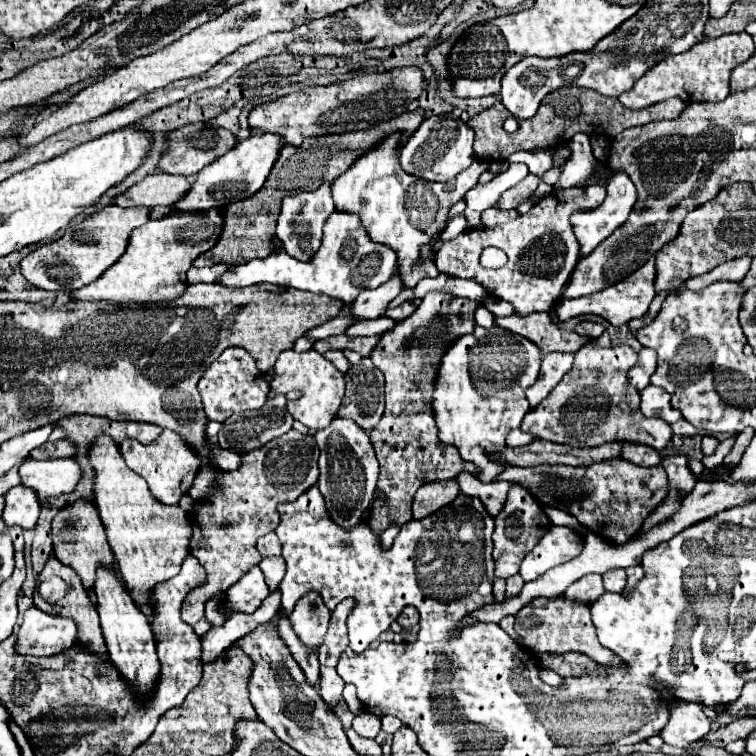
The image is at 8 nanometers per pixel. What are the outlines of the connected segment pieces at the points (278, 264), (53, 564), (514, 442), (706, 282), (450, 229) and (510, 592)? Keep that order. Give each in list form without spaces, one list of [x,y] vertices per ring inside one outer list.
[[[333,212],[327,218],[323,244],[319,252],[307,260],[295,260],[289,256],[283,248],[269,254],[267,258],[255,258],[243,266],[237,266],[235,270],[227,272],[219,278],[219,284],[225,286],[251,286],[259,282],[269,282],[277,286],[291,286],[299,290],[309,290],[315,294],[327,294],[331,298],[339,298],[343,302],[355,300],[359,290],[363,288],[377,288],[379,284],[387,282],[397,270],[397,256],[391,252],[391,248],[383,244],[375,244],[367,240],[367,232],[363,232],[363,224],[359,216],[347,214],[347,212]]]
[[[51,556],[41,572],[39,578],[47,578],[51,574],[57,574],[61,578],[65,578],[69,582],[69,592],[65,594],[65,598],[53,606],[37,606],[49,614],[61,614],[61,616],[71,616],[77,620],[79,626],[79,634],[77,634],[77,642],[87,644],[91,652],[97,652],[99,656],[107,656],[107,648],[103,642],[103,634],[101,634],[101,626],[99,626],[99,616],[97,610],[89,598],[89,592],[83,588],[83,582],[79,580],[79,576],[75,574],[75,570],[71,570],[69,566],[61,564],[55,556]]]
[[[516,428],[509,432],[505,442],[507,446],[515,448],[518,447],[518,445],[527,444],[527,442],[531,442],[531,440],[535,440],[535,436],[521,431],[520,428]]]
[[[743,256],[743,258],[737,258],[737,260],[723,262],[723,264],[719,264],[717,268],[713,268],[711,272],[705,272],[703,276],[695,276],[695,278],[683,282],[683,288],[693,290],[693,292],[699,292],[703,286],[711,286],[711,284],[721,282],[721,280],[739,282],[739,280],[747,274],[749,264],[751,264],[751,258],[749,258],[749,256]]]
[[[463,215],[456,216],[451,219],[443,233],[441,234],[441,241],[448,241],[457,237],[461,232],[466,230],[467,222]]]
[[[515,574],[515,576],[509,576],[507,578],[507,592],[505,592],[505,596],[507,598],[511,598],[511,596],[517,596],[519,594],[519,590],[523,588],[523,580],[521,580],[521,576],[519,574]]]

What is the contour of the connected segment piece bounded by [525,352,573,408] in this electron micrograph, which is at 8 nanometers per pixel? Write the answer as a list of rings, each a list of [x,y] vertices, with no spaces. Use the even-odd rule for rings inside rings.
[[[549,352],[541,360],[541,372],[537,382],[525,392],[531,408],[535,408],[559,382],[561,378],[571,370],[573,356],[567,352]]]

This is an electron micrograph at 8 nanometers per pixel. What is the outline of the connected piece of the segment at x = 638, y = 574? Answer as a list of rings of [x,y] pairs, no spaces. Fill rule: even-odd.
[[[641,566],[629,567],[625,571],[627,575],[627,584],[623,594],[627,595],[629,592],[631,592],[631,590],[636,587],[638,582],[643,578],[644,571]]]

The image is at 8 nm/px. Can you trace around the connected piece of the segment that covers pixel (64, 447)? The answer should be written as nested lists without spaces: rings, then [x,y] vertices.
[[[55,440],[55,442],[45,442],[39,448],[31,452],[33,458],[71,458],[75,456],[75,446],[69,440]]]

